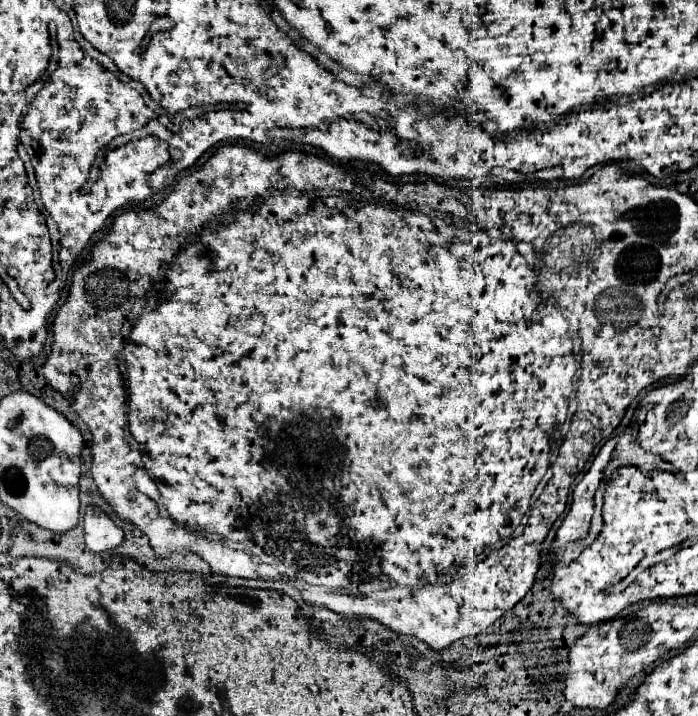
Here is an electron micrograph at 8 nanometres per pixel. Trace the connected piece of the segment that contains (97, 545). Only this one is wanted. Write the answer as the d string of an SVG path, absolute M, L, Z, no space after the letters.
M86 507L84 515L84 539L86 547L94 553L120 547L124 541L124 531L98 507Z

